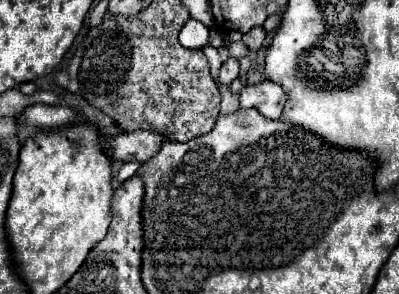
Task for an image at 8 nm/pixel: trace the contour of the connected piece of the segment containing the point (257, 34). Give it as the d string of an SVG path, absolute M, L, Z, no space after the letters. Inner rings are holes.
M256 26L250 30L250 32L243 34L242 40L248 46L248 48L257 52L263 45L266 38L266 31L261 26Z

